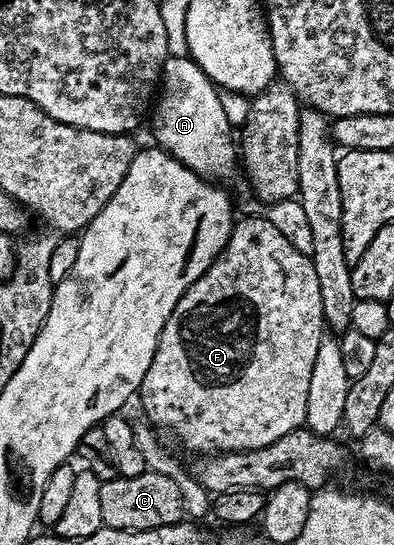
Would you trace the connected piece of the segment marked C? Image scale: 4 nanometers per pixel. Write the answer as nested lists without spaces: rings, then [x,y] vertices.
[[[153,472],[134,477],[116,477],[101,482],[99,503],[106,529],[154,529],[174,525],[186,516],[183,494],[174,479]]]

